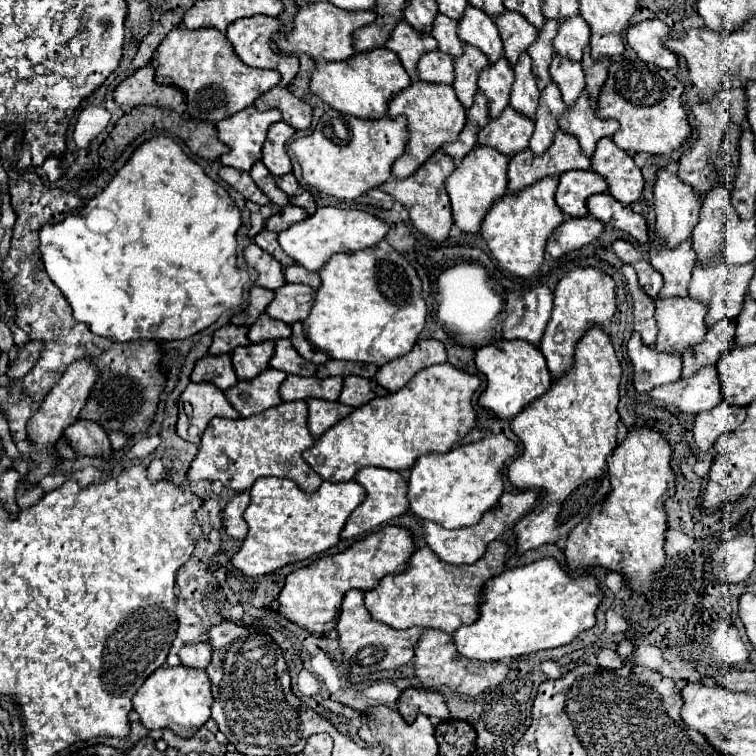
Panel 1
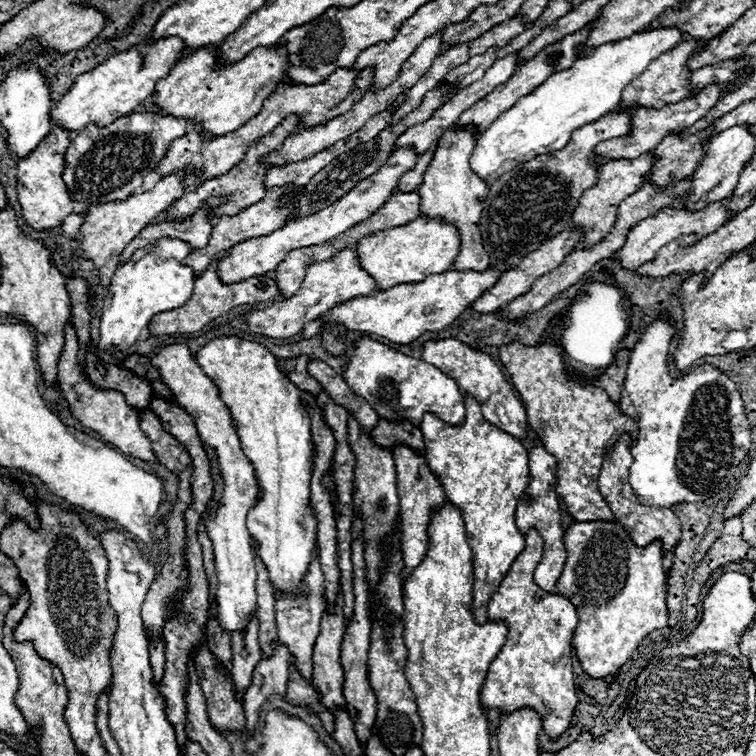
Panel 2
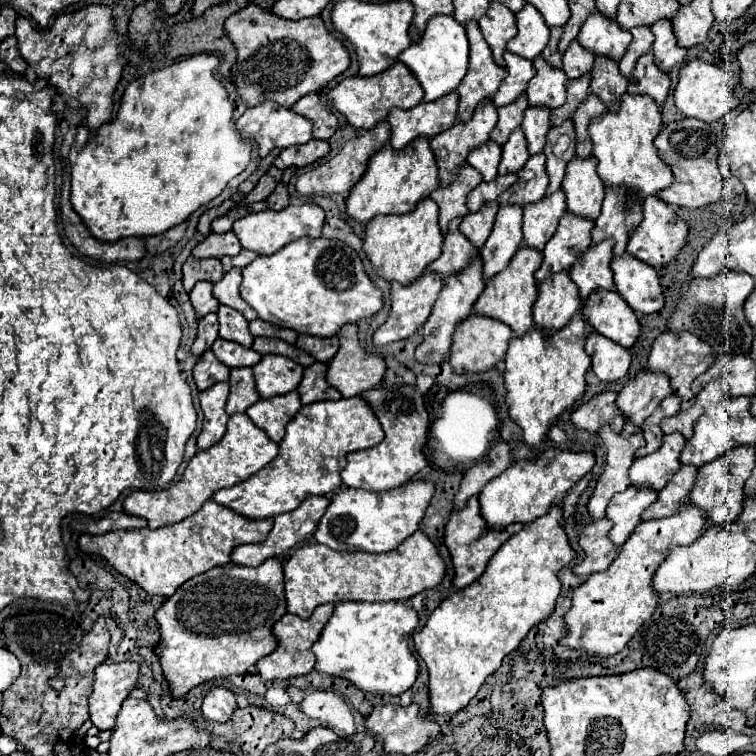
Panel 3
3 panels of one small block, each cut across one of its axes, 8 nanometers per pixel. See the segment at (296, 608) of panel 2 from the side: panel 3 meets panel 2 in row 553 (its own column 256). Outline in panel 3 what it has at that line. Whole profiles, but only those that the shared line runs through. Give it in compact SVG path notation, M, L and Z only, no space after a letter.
M240 268L236 270L230 270L224 274L224 278L220 282L214 284L214 296L218 298L220 304L224 306L230 306L234 310L238 310L246 320L256 320L258 314L242 300L240 292L238 292L238 286L240 286L240 280L242 280L242 274L240 274Z

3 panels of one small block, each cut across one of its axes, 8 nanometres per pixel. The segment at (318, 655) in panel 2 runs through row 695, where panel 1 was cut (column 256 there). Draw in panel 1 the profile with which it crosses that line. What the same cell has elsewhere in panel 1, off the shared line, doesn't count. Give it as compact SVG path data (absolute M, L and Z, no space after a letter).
M260 314L260 318L250 326L248 340L252 344L264 342L264 340L278 340L278 338L290 338L292 330L288 324L270 318L268 314Z

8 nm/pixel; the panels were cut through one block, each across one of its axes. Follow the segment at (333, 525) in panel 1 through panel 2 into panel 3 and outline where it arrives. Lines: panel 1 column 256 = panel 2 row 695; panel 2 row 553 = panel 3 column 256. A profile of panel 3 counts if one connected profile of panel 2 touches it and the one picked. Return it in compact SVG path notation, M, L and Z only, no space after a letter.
M206 500L196 514L176 524L168 524L156 530L120 530L100 536L82 534L78 546L84 554L98 554L106 558L112 568L116 568L128 580L136 582L150 596L168 598L192 576L204 574L208 568L228 564L234 546L266 540L270 528L272 522L248 522L248 518L232 514L226 506L220 506L214 500Z

